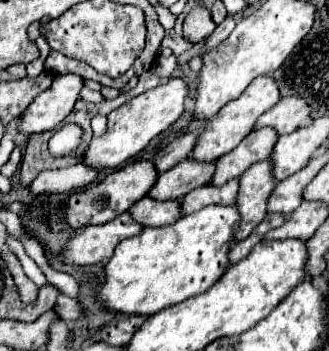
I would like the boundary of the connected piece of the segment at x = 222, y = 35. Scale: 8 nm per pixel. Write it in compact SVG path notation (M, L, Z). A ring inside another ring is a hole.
M227 16L221 24L217 25L212 35L205 40L205 52L213 50L213 48L223 42L223 40L225 40L225 38L227 38L227 36L235 28L235 26L235 20Z

